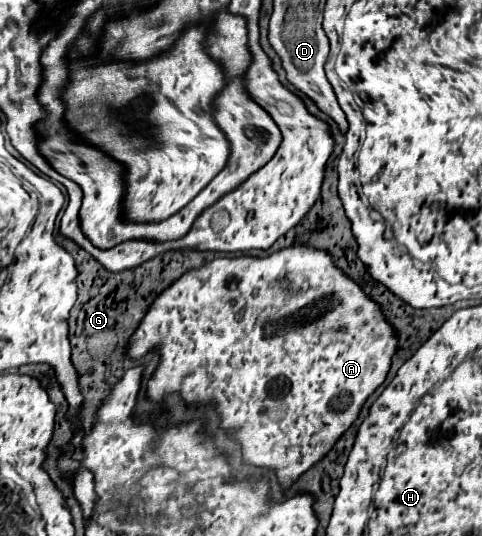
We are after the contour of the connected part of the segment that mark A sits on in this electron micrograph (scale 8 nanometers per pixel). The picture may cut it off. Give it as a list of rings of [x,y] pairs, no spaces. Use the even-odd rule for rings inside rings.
[[[292,245],[284,247],[272,255],[266,257],[222,257],[214,259],[208,265],[202,265],[200,269],[190,269],[182,277],[178,277],[170,287],[166,287],[148,307],[144,319],[140,321],[138,329],[132,333],[128,341],[128,359],[144,357],[148,351],[158,351],[160,361],[154,369],[148,385],[146,385],[146,397],[154,403],[164,401],[170,393],[180,393],[180,397],[190,405],[206,405],[216,401],[216,413],[220,415],[220,427],[226,431],[230,439],[236,439],[242,443],[242,461],[254,467],[266,467],[276,473],[276,479],[280,487],[286,491],[290,489],[302,473],[306,473],[316,461],[322,461],[336,441],[344,435],[344,431],[350,429],[350,425],[360,415],[360,409],[364,401],[386,381],[386,375],[392,365],[392,357],[398,349],[398,333],[396,329],[386,321],[382,315],[382,309],[378,303],[374,303],[362,289],[360,283],[350,279],[340,267],[336,267],[334,257],[326,249],[306,247],[306,245]]]

